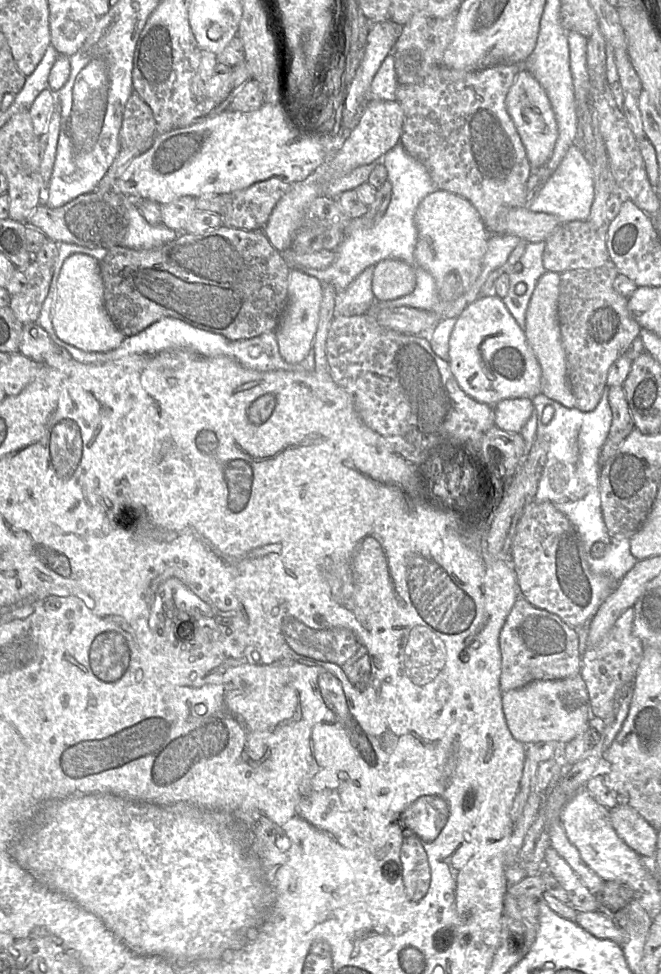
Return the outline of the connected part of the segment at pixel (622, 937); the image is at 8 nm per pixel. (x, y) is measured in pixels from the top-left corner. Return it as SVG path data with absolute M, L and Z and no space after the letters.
M578 911L575 921L599 939L612 940L621 947L627 941L627 934L610 917L599 911Z

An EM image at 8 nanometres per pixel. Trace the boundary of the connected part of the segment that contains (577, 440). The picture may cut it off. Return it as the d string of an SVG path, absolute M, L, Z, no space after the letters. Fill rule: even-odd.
M606 385L597 406L587 412L576 407L567 408L544 394L538 394L531 399L537 410L536 438L544 439L549 444L535 501L551 502L570 520L579 534L590 569L596 574L607 575L617 585L638 560L630 551L629 539L615 539L610 536L601 510L599 492L601 466L598 459L612 422L612 411L608 402L609 389L610 387ZM546 406L551 406L555 410L548 423L542 421Z

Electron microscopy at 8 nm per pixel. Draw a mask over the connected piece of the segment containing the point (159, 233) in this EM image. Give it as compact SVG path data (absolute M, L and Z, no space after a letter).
M126 195L121 197L128 219L127 232L120 242L121 246L149 250L174 240L180 234L167 228L163 223L150 225L139 211L134 199Z

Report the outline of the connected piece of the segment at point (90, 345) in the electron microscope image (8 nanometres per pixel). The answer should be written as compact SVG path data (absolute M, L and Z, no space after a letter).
M72 254L63 263L52 307L52 322L64 342L88 352L108 352L118 348L125 335L116 326L105 307L100 261L82 254Z

